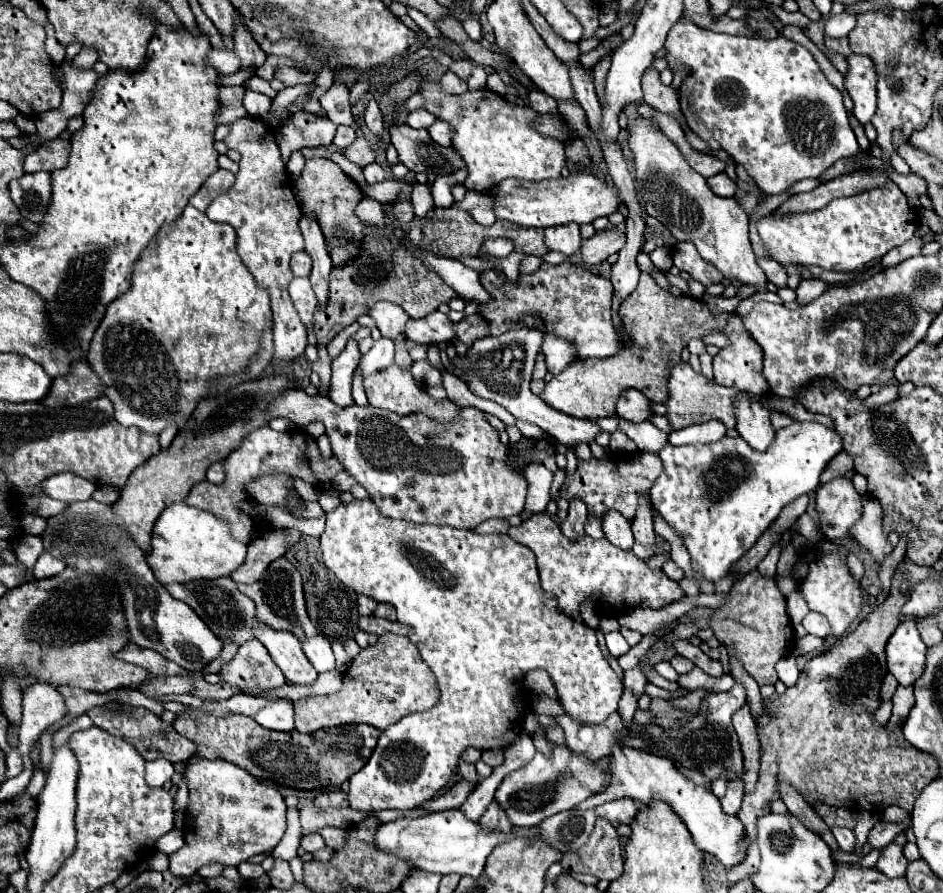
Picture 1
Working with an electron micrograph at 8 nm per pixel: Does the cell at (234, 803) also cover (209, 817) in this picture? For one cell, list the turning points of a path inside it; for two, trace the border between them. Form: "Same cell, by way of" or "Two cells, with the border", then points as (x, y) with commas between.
Same cell, by way of (220, 810)

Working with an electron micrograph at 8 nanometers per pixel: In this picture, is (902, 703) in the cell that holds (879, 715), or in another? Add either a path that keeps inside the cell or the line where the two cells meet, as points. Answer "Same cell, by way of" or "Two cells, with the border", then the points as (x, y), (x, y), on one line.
Two cells, with the border (886, 725), (887, 721), (891, 719), (891, 711), (893, 711), (893, 701), (891, 700)

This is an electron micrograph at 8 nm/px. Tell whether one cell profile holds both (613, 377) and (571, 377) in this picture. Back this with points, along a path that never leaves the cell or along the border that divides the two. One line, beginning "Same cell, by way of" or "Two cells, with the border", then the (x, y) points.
Same cell, by way of (573, 374)

